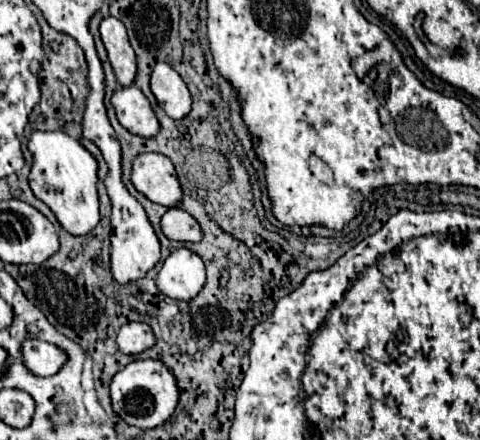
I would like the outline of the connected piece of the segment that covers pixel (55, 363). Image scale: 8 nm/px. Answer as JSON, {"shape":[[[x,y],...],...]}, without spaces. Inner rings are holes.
{"shape":[[[27,340],[23,342],[23,360],[27,368],[37,376],[53,376],[67,362],[65,350],[45,340]]]}

